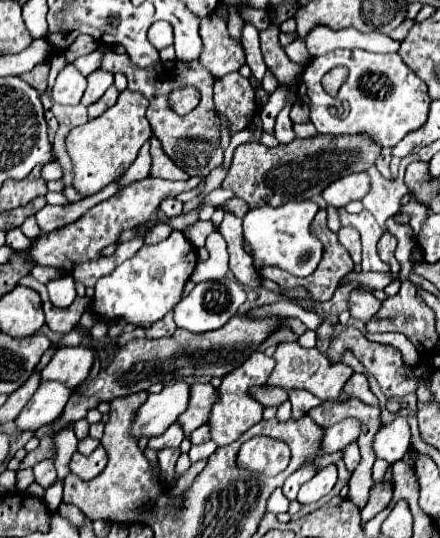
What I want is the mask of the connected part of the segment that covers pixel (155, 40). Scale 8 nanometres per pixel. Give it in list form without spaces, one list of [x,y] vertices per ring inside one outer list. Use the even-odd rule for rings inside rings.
[[[154,22],[148,30],[148,40],[156,50],[162,50],[166,46],[172,46],[174,42],[174,32],[168,22]]]

